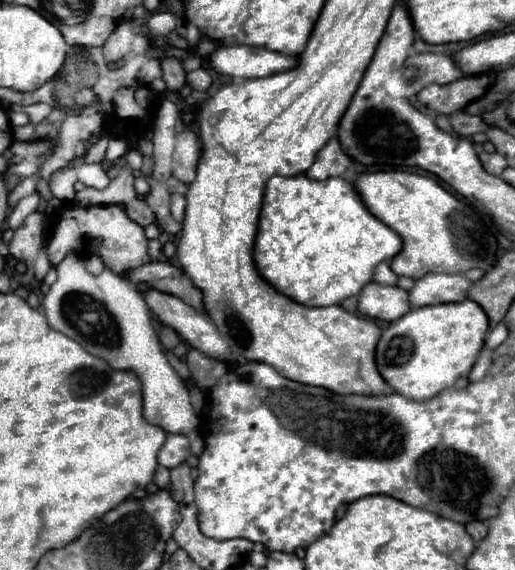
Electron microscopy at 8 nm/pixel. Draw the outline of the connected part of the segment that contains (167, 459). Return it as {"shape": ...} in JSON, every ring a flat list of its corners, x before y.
{"shape":[[168,434,164,446,160,448,158,464,164,468,176,468,176,466,184,464,188,456,190,456,188,438,182,434]]}

